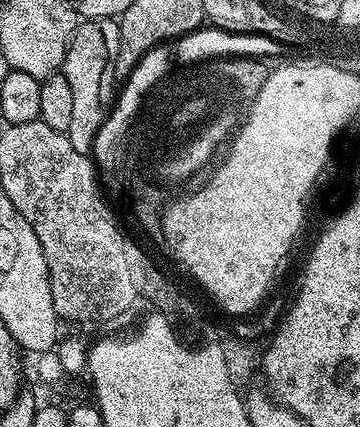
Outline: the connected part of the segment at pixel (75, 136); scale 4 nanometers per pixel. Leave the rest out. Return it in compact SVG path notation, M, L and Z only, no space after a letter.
M116 18L86 19L73 35L67 57L61 66L60 74L67 77L71 94L75 96L67 134L71 145L75 145L75 149L79 149L79 153L84 155L92 152L96 134L114 107L115 92L119 87L115 65L120 52L121 24Z

